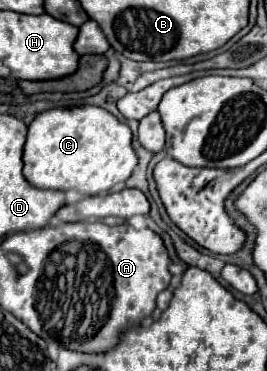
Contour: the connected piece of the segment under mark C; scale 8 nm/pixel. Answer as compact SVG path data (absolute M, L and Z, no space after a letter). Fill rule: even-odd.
M81 104L74 107L54 108L39 113L27 133L27 143L23 149L23 175L37 189L75 189L81 195L101 195L111 191L117 183L125 183L133 169L137 167L137 155L131 147L131 129L101 107Z

